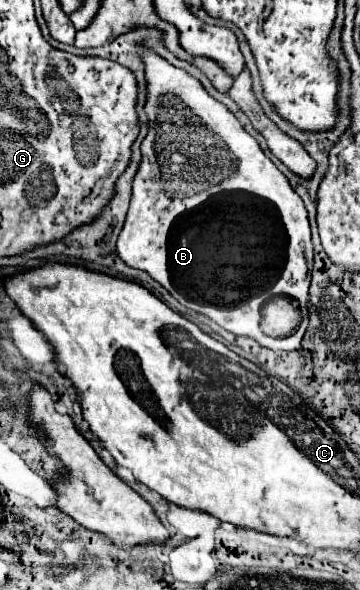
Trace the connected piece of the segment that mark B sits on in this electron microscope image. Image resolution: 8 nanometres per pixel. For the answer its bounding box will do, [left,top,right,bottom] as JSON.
[116,50,314,352]

